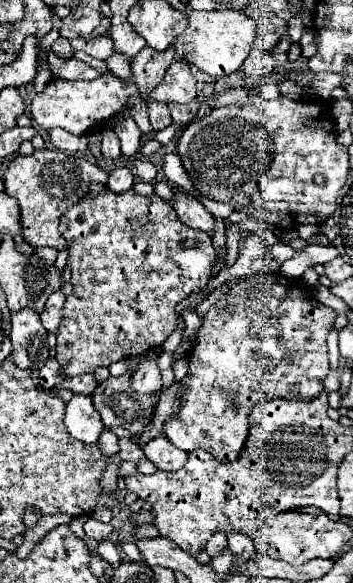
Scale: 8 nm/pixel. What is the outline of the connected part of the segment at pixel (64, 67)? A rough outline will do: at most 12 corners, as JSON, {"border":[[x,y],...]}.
{"border":[[49,52],[55,78],[95,80],[103,74],[77,58]]}

